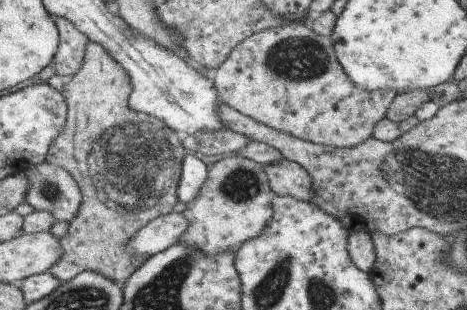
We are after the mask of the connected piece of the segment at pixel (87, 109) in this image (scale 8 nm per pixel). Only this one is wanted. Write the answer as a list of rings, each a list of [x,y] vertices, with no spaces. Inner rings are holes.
[[[89,40],[88,48],[85,51],[85,63],[82,64],[81,70],[72,79],[65,81],[63,93],[68,101],[69,120],[66,124],[66,131],[62,132],[57,140],[53,143],[49,149],[49,156],[47,161],[51,164],[58,164],[63,168],[66,168],[77,179],[77,182],[81,186],[81,192],[83,193],[83,202],[81,203],[80,211],[77,213],[75,220],[72,222],[68,235],[61,238],[61,242],[64,248],[62,259],[54,265],[50,271],[63,282],[73,280],[78,274],[84,273],[88,270],[96,270],[99,274],[105,275],[113,282],[120,284],[124,287],[125,283],[137,272],[137,269],[144,265],[149,257],[141,259],[140,256],[135,256],[132,252],[128,251],[127,243],[129,244],[135,235],[152,220],[159,218],[160,216],[167,216],[172,214],[174,207],[178,205],[179,198],[179,181],[181,180],[183,161],[190,152],[184,149],[182,145],[183,136],[178,133],[177,129],[170,128],[162,119],[152,117],[150,114],[144,112],[137,112],[129,102],[131,93],[133,92],[134,84],[131,80],[130,74],[123,68],[123,65],[117,61],[114,56],[111,56],[109,49],[99,44],[98,42]]]

